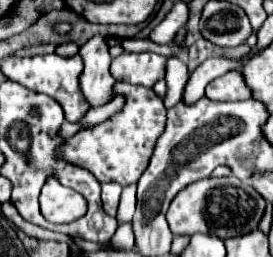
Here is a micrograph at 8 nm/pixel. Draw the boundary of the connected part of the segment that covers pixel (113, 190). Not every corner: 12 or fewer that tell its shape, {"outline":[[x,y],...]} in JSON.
{"outline":[[103,183],[103,209],[117,217],[121,185]]}

